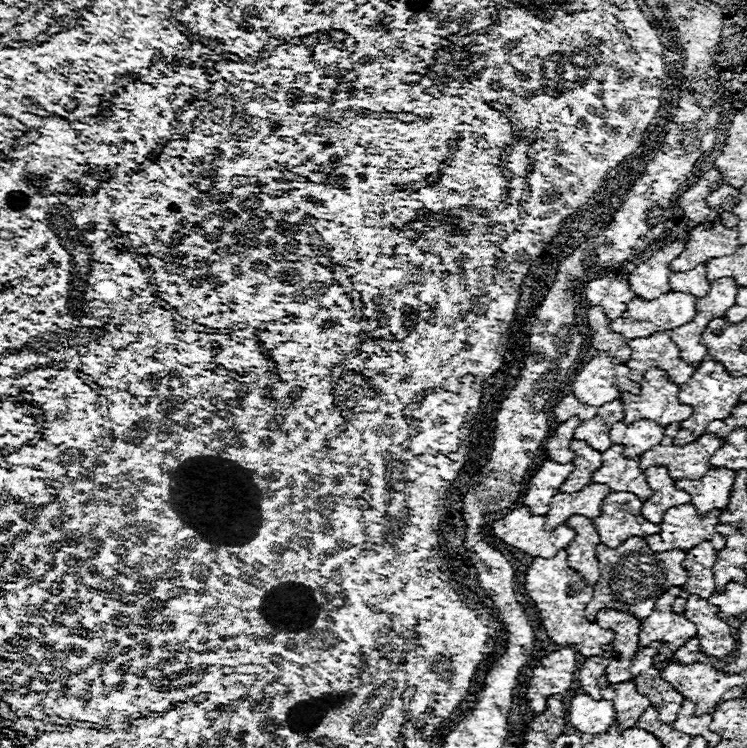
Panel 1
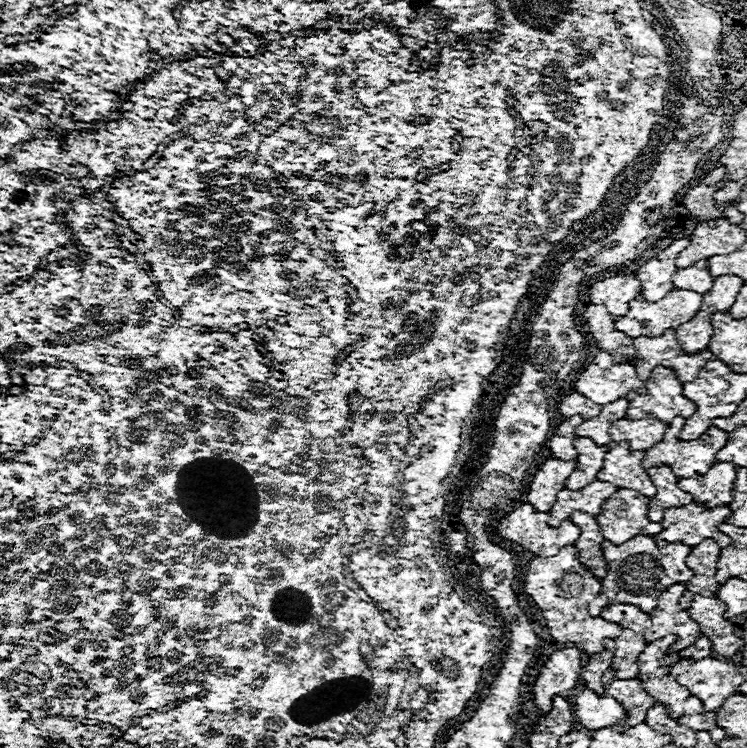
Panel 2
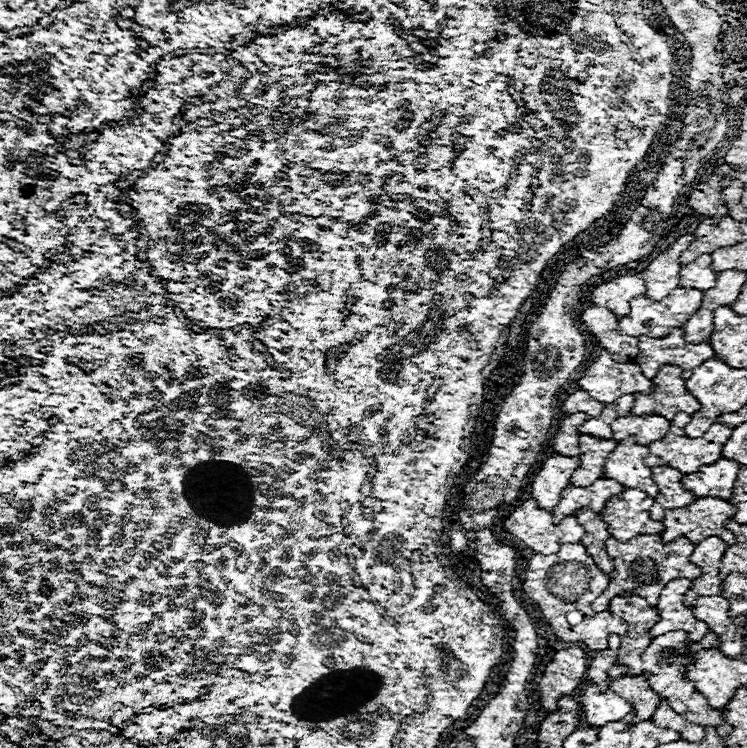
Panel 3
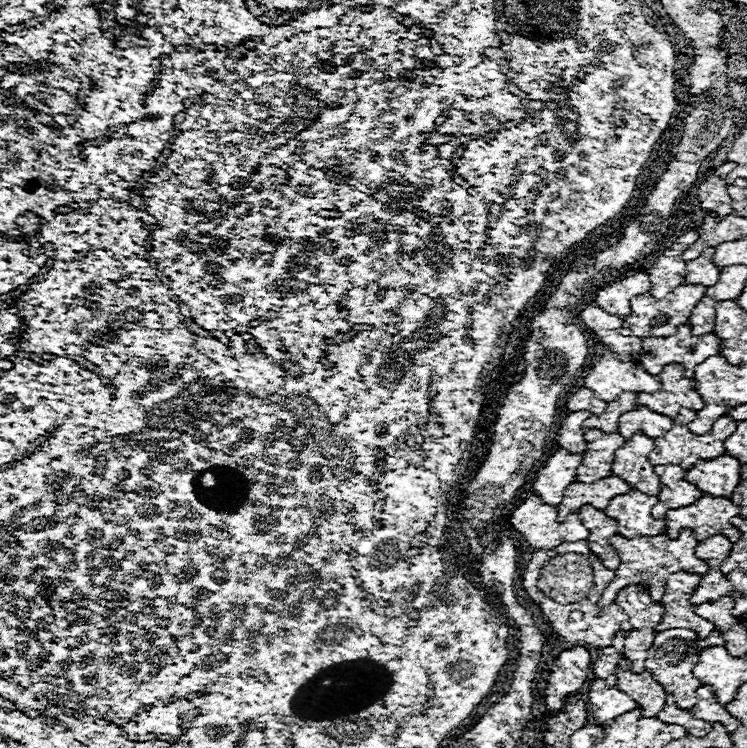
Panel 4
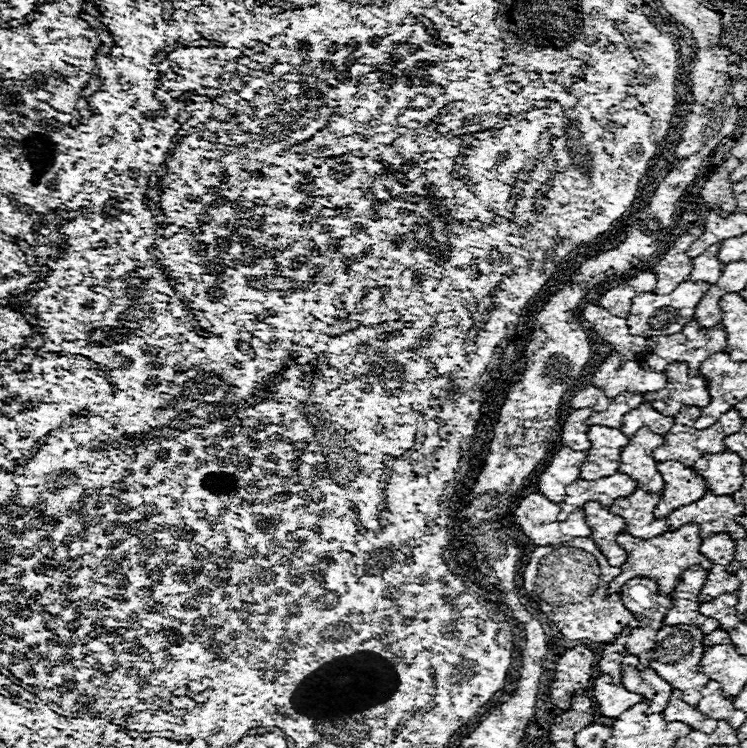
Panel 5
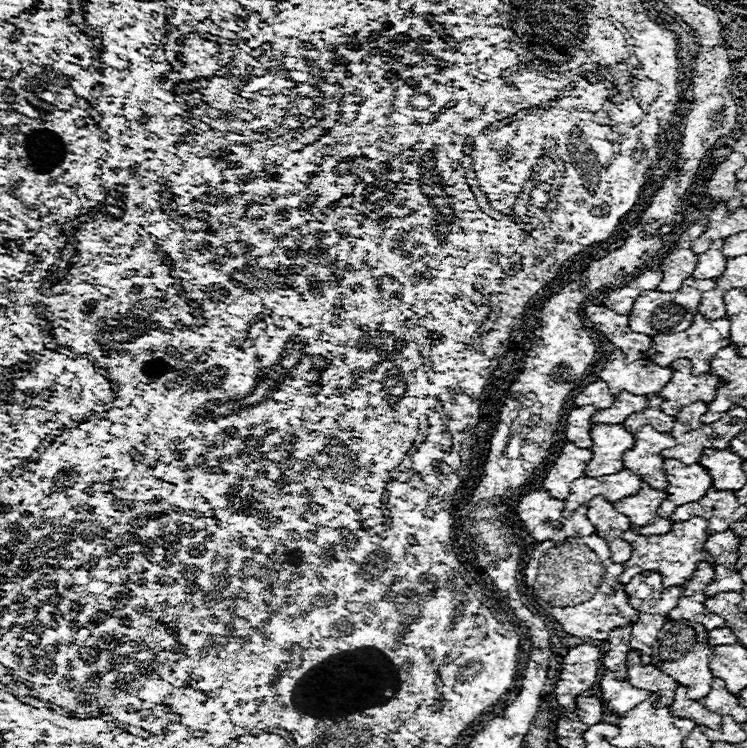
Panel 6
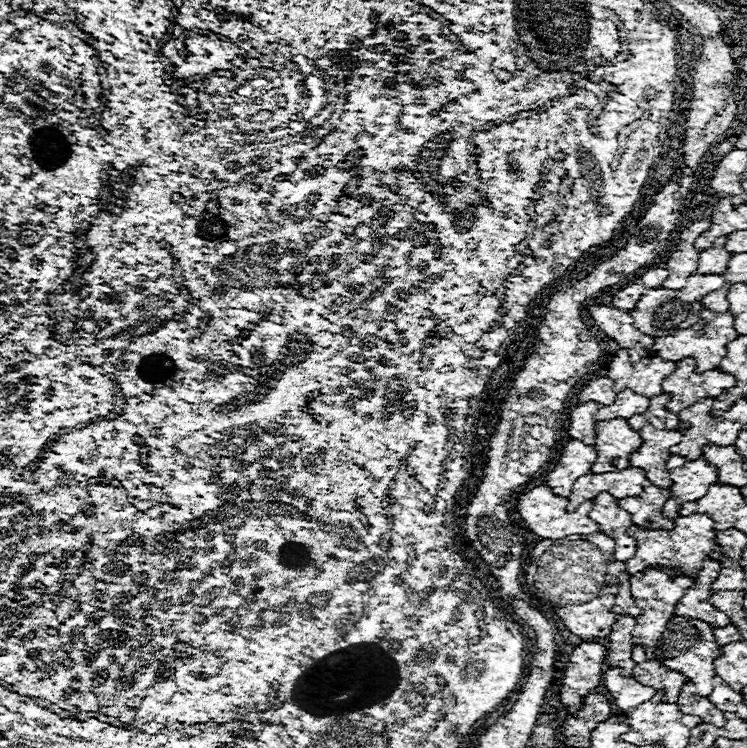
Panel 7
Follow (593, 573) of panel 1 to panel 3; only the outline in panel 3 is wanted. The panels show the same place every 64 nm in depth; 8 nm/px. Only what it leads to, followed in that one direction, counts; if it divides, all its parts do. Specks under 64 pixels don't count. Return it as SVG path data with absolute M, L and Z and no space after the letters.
M578 510L576 512L576 520L580 522L580 526L584 526L586 534L580 540L580 544L586 548L586 552L592 556L592 560L596 562L596 566L600 566L600 570L604 570L606 574L610 574L612 568L612 558L608 558L604 542L608 540L608 526L600 520L600 514L592 512L592 510Z

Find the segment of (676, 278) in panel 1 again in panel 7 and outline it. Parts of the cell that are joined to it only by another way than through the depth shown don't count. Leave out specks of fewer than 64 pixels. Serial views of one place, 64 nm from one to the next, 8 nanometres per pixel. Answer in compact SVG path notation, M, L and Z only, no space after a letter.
M718 238L708 250L700 252L696 274L724 274L728 268L730 254L726 252L726 238Z

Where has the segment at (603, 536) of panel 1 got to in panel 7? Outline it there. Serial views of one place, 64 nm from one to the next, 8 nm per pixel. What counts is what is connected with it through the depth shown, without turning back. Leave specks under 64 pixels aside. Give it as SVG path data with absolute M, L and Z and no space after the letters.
M654 484L644 486L644 494L640 496L628 496L620 500L620 508L632 514L632 522L640 528L660 528L660 530L672 530L674 522L670 518L662 516L664 502L668 500L670 490L658 488Z

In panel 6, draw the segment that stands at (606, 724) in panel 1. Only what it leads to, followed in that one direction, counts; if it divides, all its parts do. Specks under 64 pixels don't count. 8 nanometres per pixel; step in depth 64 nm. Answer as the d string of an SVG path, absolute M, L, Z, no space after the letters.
M604 672L600 680L600 694L604 706L614 714L624 714L650 696L648 690L638 690L632 688L626 680L616 680L614 672Z

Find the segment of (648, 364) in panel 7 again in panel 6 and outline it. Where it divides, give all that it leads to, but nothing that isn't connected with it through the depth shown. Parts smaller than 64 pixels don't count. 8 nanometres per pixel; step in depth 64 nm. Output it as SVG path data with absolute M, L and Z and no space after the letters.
M614 350L604 370L598 372L598 378L608 384L612 396L618 396L622 390L628 390L638 396L658 394L670 380L670 376L670 368L660 368L650 360L636 360L626 364L620 350Z

